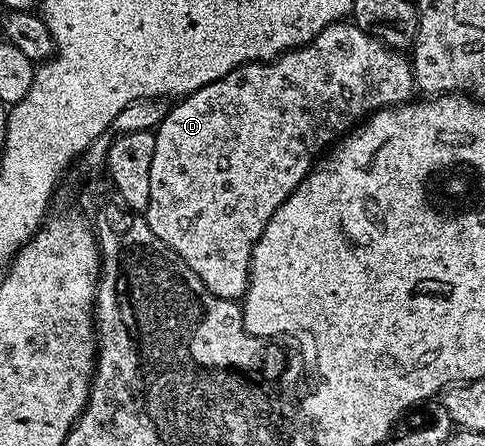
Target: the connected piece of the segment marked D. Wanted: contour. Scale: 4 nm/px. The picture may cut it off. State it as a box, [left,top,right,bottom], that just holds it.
[145,20,415,299]

